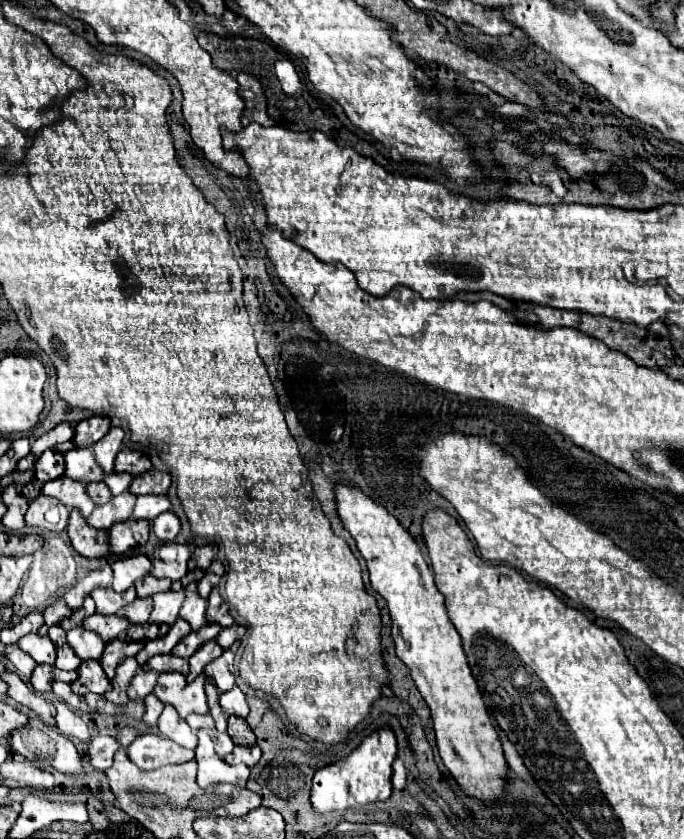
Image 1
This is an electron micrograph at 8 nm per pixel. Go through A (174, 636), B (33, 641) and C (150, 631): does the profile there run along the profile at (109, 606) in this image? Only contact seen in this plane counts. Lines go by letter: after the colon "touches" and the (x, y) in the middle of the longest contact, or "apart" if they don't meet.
A: apart
B: apart
C: apart

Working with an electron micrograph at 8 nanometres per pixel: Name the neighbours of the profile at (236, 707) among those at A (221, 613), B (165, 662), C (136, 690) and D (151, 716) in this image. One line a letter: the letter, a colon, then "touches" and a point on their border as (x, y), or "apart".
A: apart
B: apart
C: apart
D: apart

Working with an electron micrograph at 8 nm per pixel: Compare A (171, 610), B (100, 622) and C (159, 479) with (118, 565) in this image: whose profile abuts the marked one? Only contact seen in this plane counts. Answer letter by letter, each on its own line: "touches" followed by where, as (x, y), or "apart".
A: apart
B: apart
C: apart

